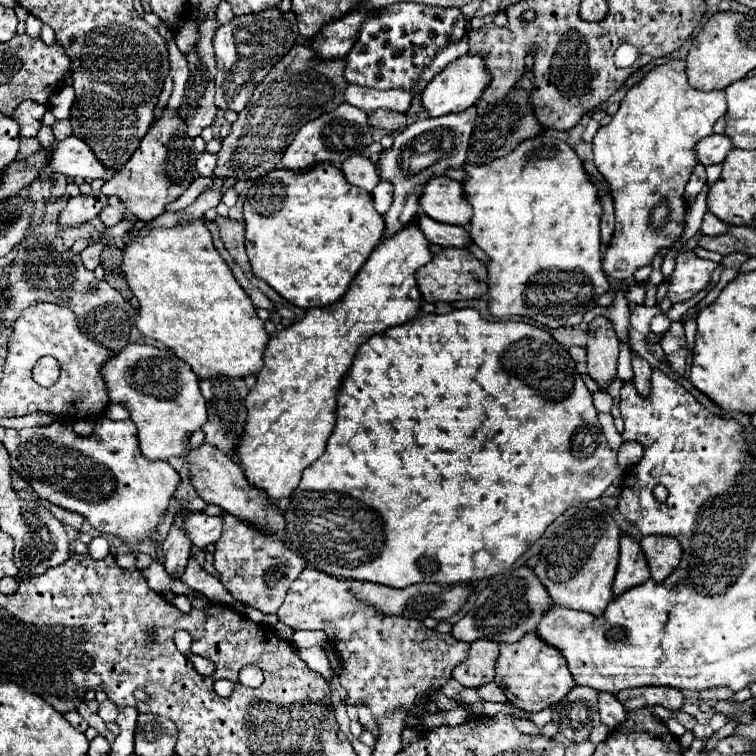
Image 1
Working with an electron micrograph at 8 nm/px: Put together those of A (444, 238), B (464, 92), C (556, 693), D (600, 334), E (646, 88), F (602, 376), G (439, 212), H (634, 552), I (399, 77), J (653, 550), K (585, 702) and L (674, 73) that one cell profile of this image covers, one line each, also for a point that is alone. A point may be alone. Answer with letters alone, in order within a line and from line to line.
A
B
C
D F
E L
G
H
I
J
K

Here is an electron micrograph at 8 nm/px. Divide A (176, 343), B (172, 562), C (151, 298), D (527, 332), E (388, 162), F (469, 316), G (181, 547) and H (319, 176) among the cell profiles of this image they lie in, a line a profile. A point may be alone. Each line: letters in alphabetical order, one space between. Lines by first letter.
A C
B G
D F
E
H

